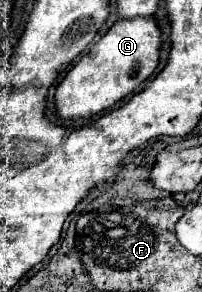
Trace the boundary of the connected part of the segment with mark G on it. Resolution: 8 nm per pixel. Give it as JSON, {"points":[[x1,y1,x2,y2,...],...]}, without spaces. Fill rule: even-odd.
{"points":[[138,16,132,20,118,20,90,52,66,74,56,88,56,110,62,118,88,118,96,116,128,94,132,94,144,80,152,76,160,64,162,32,154,16]]}

